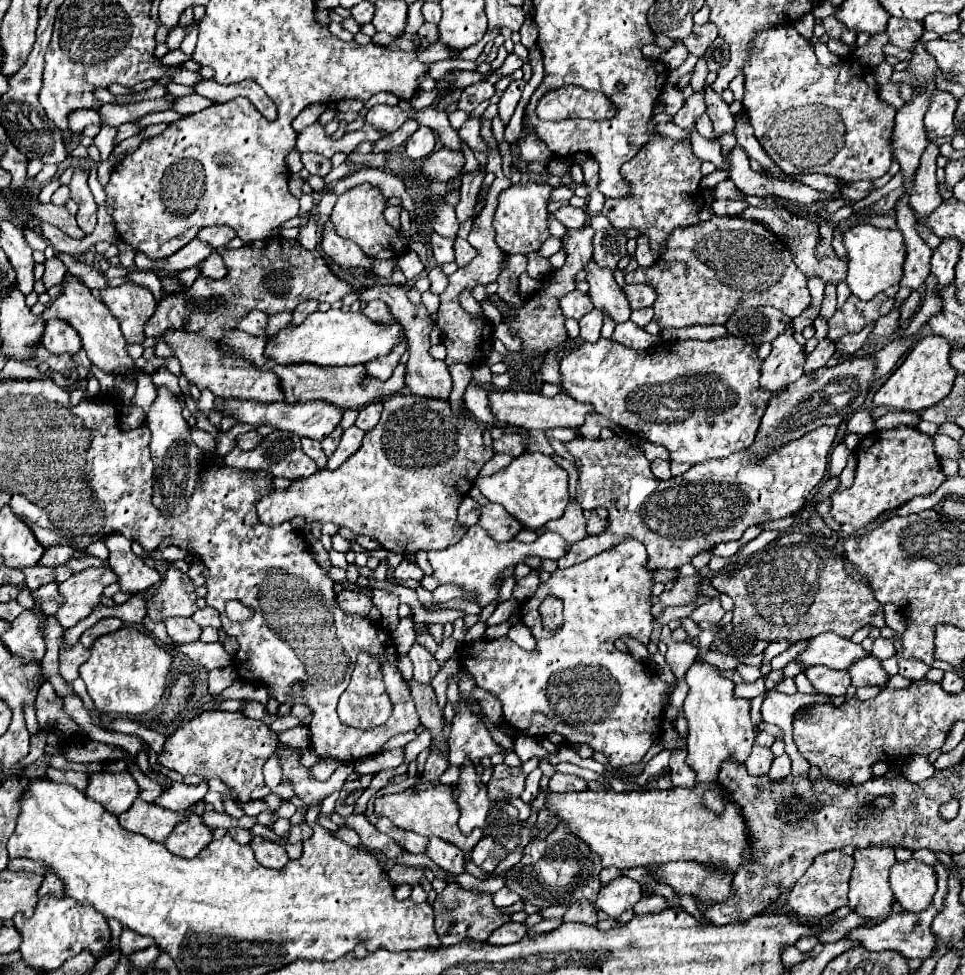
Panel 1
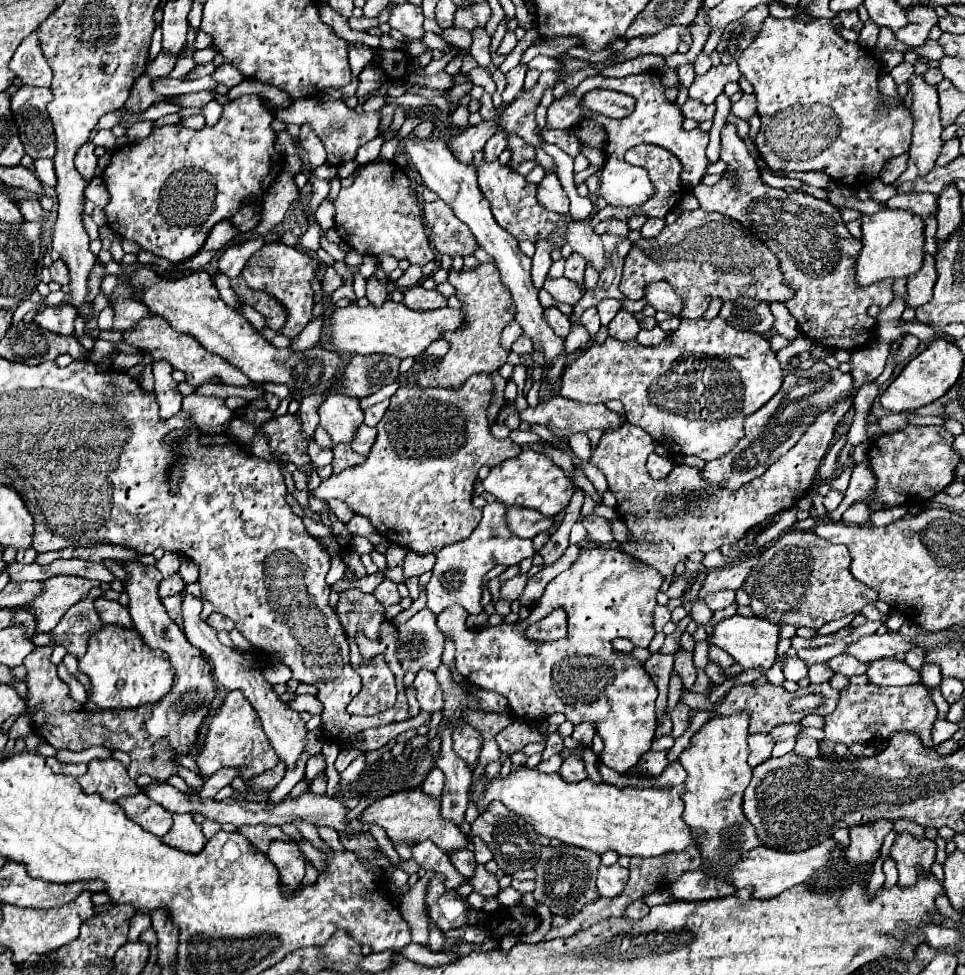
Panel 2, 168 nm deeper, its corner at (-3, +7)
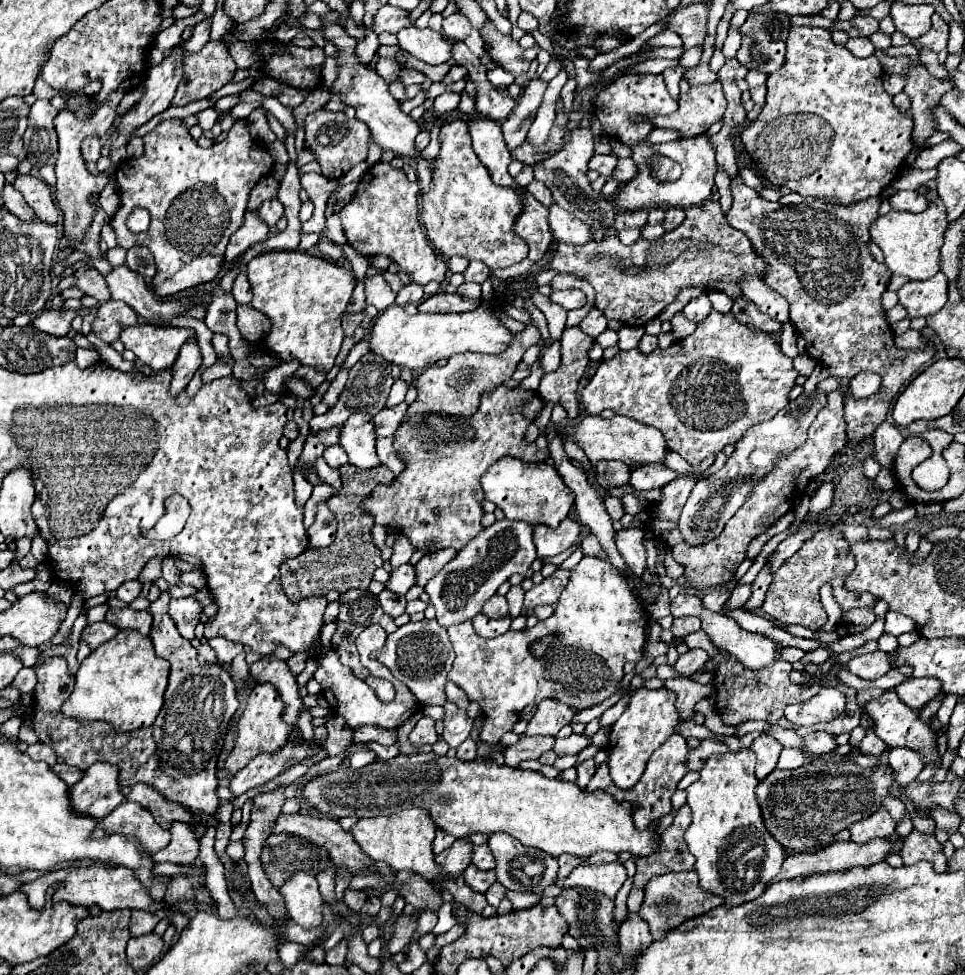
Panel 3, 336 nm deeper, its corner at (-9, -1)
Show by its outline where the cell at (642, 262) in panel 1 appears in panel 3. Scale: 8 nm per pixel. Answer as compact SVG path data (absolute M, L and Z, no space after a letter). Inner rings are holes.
M673 207L673 209L665 211L665 219L661 225L665 227L665 231L673 231L675 227L679 227L683 223L683 219L685 219L685 211L681 207Z

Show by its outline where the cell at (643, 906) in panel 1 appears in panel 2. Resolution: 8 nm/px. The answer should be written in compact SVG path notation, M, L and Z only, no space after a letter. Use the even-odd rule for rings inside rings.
M633 901L633 903L629 903L629 907L625 909L625 915L623 915L623 917L629 917L629 919L637 921L637 919L645 917L647 913L649 913L649 907L647 907L643 901Z

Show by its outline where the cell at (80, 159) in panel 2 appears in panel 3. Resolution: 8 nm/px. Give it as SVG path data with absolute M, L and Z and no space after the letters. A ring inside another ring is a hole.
M87 137L81 145L81 151L83 151L85 161L97 163L101 157L101 139L99 137Z

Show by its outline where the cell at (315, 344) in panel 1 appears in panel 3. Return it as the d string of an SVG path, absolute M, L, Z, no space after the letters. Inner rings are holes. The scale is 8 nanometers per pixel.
M481 303L475 311L469 311L469 313L407 315L403 307L391 305L383 313L379 313L375 325L371 327L371 333L369 333L371 353L383 355L385 361L395 363L399 367L407 367L411 371L431 367L441 359L449 359L451 355L465 353L465 351L497 355L507 349L507 345L513 339L513 333L493 317L493 309L489 307L493 305Z

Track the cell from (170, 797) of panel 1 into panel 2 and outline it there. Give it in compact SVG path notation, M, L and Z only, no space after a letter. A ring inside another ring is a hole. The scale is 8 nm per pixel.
M239 767L239 769L219 769L213 777L209 777L209 779L205 781L203 791L201 791L199 795L201 795L201 797L215 797L217 791L221 791L221 789L227 787L227 785L231 785L231 781L233 781L235 777L239 777L239 775L241 775L241 767Z

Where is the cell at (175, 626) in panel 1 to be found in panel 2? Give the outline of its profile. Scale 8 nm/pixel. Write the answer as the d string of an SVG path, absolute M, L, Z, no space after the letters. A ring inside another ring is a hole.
M171 595L171 597L165 597L163 599L163 605L169 613L169 617L179 625L183 627L183 615L181 615L181 597L179 595Z

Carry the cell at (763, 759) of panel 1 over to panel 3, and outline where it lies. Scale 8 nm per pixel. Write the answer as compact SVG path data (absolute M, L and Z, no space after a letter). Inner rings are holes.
M761 735L753 741L751 749L757 753L757 779L765 779L775 767L777 767L777 757L783 749L783 745L779 741L775 741L769 735Z

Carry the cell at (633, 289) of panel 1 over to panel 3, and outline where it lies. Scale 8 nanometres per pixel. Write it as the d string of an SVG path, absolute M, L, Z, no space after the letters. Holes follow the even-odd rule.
M699 295L699 297L691 299L691 301L681 309L681 313L683 313L687 319L695 321L695 323L699 323L701 319L705 319L705 317L709 315L709 311L711 311L711 301L709 301L707 295Z

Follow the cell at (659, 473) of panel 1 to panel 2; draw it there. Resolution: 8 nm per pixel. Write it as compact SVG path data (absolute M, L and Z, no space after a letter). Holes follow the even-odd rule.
M651 453L647 459L647 471L653 479L665 479L673 471L673 461L669 457L661 457Z

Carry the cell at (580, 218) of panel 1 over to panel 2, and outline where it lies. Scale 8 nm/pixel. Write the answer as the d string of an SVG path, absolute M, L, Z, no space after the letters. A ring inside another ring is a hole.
M545 175L543 181L537 185L537 201L555 213L567 213L569 211L569 199L563 193L559 183L553 183L553 175Z

